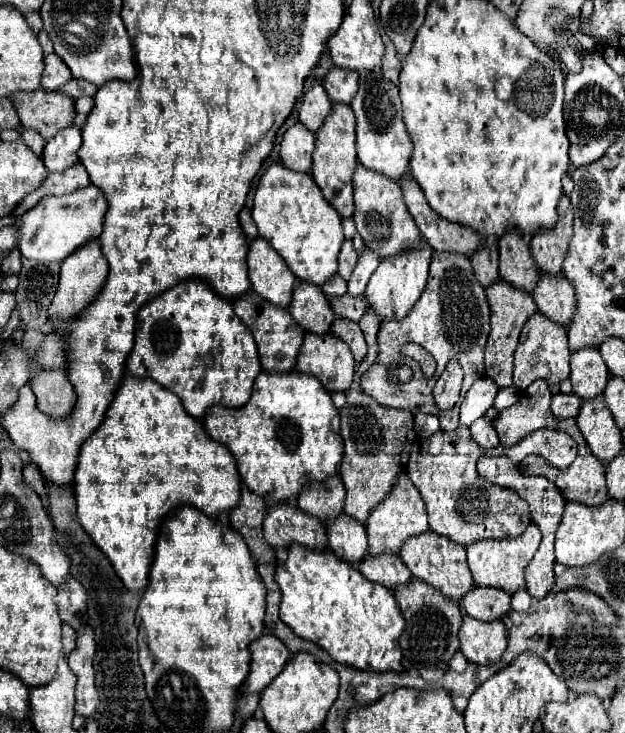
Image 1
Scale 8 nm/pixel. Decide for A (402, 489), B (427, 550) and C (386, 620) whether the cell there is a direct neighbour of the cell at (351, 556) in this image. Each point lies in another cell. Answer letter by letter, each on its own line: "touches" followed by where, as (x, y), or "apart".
A: touches (367, 539)
B: apart
C: touches (341, 558)

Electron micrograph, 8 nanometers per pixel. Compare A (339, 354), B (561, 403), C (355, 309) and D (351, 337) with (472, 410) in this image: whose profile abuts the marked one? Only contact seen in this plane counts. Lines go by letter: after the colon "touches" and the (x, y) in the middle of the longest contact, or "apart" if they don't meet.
A: apart
B: apart
C: apart
D: apart

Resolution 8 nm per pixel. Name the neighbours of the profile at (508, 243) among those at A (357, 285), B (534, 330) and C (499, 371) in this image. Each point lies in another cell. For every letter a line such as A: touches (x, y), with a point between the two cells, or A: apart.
A: apart
B: apart
C: touches (515, 286)

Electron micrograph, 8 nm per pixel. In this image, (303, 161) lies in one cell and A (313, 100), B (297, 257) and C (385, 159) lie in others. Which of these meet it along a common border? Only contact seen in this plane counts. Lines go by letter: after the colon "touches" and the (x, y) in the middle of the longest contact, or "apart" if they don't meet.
A: touches (306, 127)
B: touches (293, 169)
C: apart

